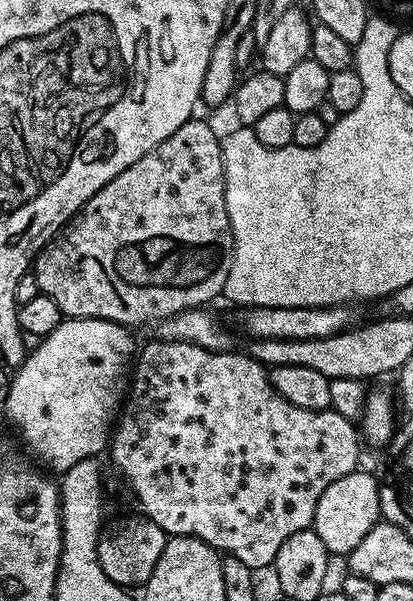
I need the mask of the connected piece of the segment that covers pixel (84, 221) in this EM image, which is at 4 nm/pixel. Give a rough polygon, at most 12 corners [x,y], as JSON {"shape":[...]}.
{"shape":[[192,118],[32,271],[63,317],[135,326],[222,296],[222,140]]}

